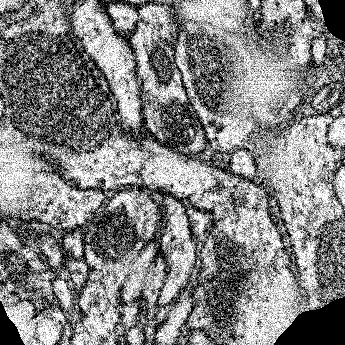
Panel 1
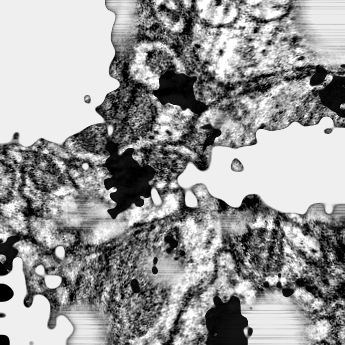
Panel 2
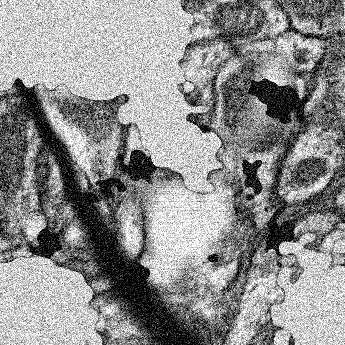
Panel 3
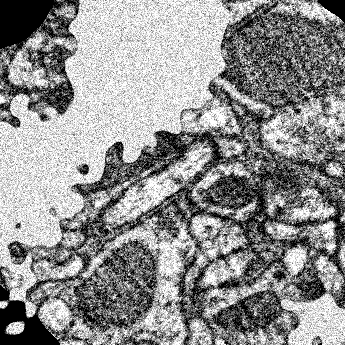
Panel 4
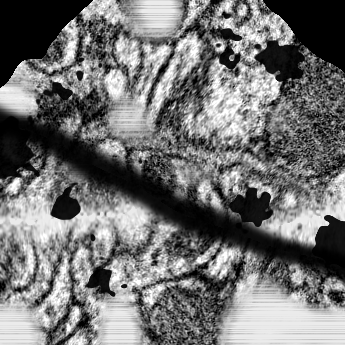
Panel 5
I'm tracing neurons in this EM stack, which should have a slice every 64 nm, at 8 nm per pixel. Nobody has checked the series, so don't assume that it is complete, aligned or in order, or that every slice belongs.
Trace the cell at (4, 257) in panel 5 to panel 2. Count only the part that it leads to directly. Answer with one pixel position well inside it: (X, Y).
(62, 295)

